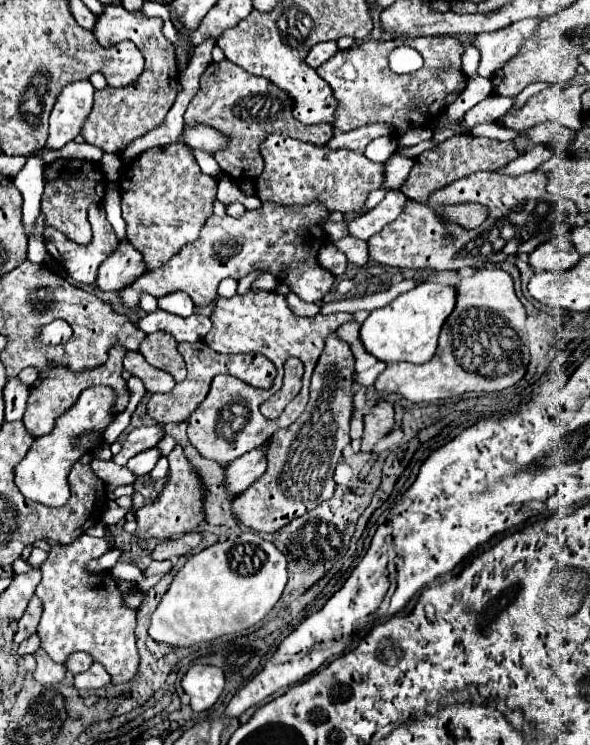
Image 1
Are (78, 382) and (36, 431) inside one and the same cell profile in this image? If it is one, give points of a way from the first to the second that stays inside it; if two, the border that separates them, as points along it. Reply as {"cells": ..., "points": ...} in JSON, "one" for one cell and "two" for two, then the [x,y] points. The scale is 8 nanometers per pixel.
{"cells":"one","points":[[53,398],[38,431]]}

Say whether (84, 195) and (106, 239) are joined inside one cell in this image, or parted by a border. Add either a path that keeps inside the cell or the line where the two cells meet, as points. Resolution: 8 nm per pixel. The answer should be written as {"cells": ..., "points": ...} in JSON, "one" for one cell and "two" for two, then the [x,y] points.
{"cells":"two","points":[[58,231],[66,235],[68,240],[74,241],[79,245],[89,245],[92,241],[92,224],[88,220],[88,208],[93,203],[102,202]]}

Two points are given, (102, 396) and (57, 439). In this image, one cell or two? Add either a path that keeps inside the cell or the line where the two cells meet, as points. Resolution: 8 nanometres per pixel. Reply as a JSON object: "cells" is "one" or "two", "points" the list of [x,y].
{"cells":"one","points":[[80,419]]}

